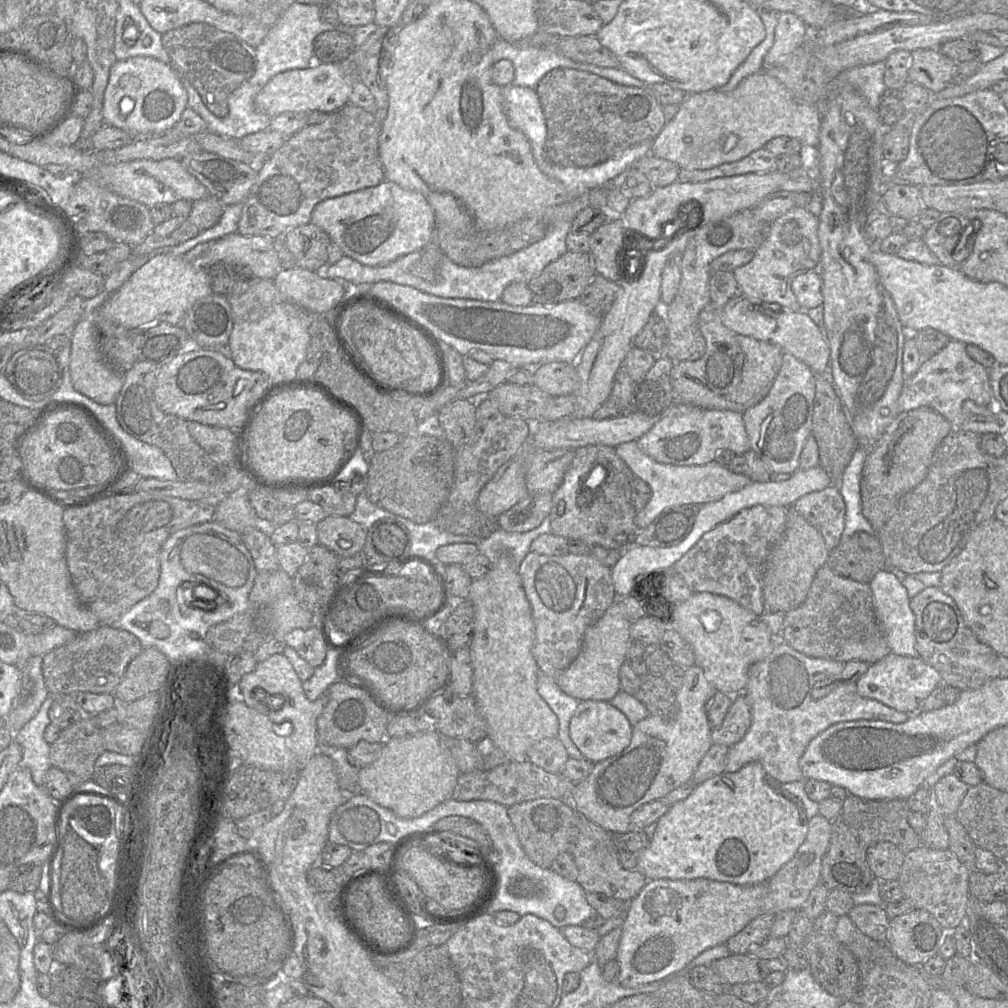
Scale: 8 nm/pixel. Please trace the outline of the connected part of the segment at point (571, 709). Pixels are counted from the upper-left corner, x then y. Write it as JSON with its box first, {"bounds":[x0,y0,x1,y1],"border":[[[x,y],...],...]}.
{"bounds":[537,665,586,760],"border":[[[538,665],[537,691],[546,701],[549,707],[557,715],[559,720],[558,738],[563,743],[569,757],[577,760],[586,760],[582,752],[570,738],[570,721],[580,701],[565,694],[556,684],[555,679],[550,678]]]}

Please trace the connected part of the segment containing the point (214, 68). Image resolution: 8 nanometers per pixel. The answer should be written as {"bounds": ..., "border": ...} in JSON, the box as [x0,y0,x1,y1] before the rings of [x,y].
{"bounds":[162,23,256,117],"border":[[[191,23],[164,33],[162,45],[175,72],[197,90],[204,105],[218,117],[228,114],[228,96],[250,79],[256,68],[254,47],[206,23]]]}

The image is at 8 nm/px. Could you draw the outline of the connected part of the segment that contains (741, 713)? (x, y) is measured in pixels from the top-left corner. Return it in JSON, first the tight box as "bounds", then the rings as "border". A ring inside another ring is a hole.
{"bounds":[712,695,751,747],"border":[[[734,695],[722,724],[712,728],[712,743],[730,747],[746,734],[750,724],[751,709],[745,695]]]}

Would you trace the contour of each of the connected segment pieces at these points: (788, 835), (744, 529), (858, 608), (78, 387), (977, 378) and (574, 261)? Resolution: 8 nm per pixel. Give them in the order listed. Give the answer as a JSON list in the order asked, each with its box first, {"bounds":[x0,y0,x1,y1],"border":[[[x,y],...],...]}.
[{"bounds":[637,761,809,885],"border":[[[754,761],[744,765],[736,772],[722,772],[696,786],[692,793],[684,800],[670,806],[669,810],[658,819],[657,827],[649,845],[637,854],[638,870],[647,880],[670,879],[691,880],[707,878],[726,881],[738,885],[753,885],[766,883],[777,871],[796,854],[808,833],[809,819],[801,801],[783,788],[782,783],[770,776],[760,762]]]},{"bounds":[673,505,788,616],"border":[[[756,505],[741,510],[726,522],[705,533],[696,545],[678,560],[673,568],[694,593],[710,592],[728,597],[758,616],[764,614],[763,572],[766,559],[784,533],[788,508]]]},{"bounds":[780,564,891,664],"border":[[[828,564],[817,571],[805,601],[796,609],[786,612],[780,640],[807,656],[840,662],[863,661],[872,664],[891,653],[874,610],[870,585],[843,577]]]},{"bounds":[70,314,123,404],"border":[[[93,314],[81,317],[70,331],[70,377],[74,389],[99,404],[114,403],[123,385],[123,374],[113,369],[102,357],[98,346],[98,328]]]},{"bounds":[899,339,993,429],"border":[[[951,339],[949,343],[938,353],[929,358],[924,358],[918,371],[911,377],[904,380],[903,388],[899,396],[900,412],[912,410],[919,407],[929,407],[944,416],[953,426],[953,429],[960,429],[967,421],[962,405],[966,400],[972,400],[980,406],[990,406],[993,404],[993,391],[989,380],[989,370],[974,361],[966,352],[966,344],[958,340]]]},{"bounds":[528,250,596,305],"border":[[[568,250],[528,283],[533,303],[551,305],[578,299],[596,274],[590,253]]]}]

